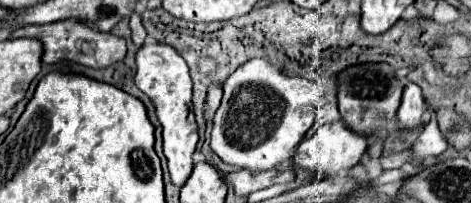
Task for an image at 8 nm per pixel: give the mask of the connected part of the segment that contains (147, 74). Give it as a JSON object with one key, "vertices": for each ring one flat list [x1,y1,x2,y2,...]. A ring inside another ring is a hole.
{"vertices":[[144,43,136,53,136,85,154,101,156,115,162,125,162,137,164,137,164,155,168,159,170,179,174,185,182,187,188,181,188,175,192,175,192,153,198,143,198,131,196,131,196,119,192,111,192,79,188,75,186,61,174,51,174,47,166,43]]}

